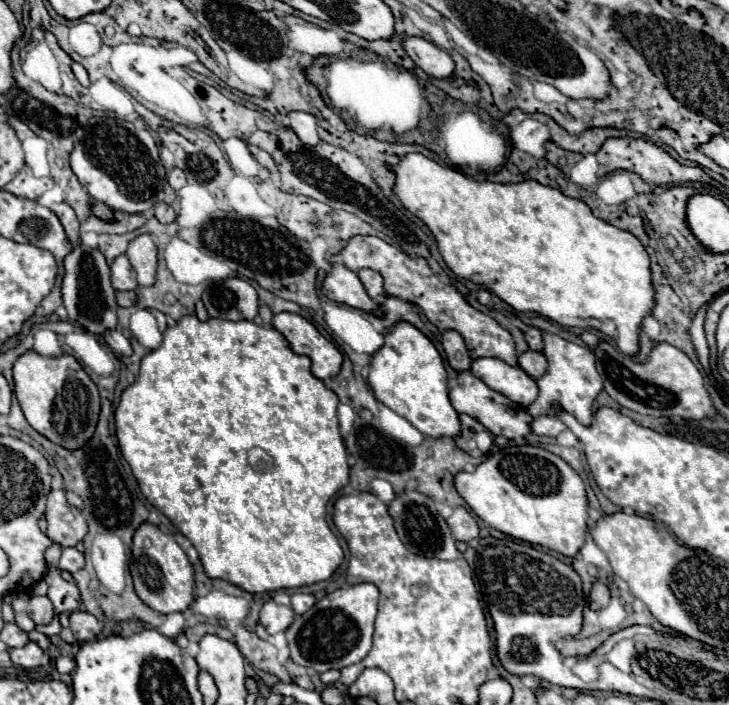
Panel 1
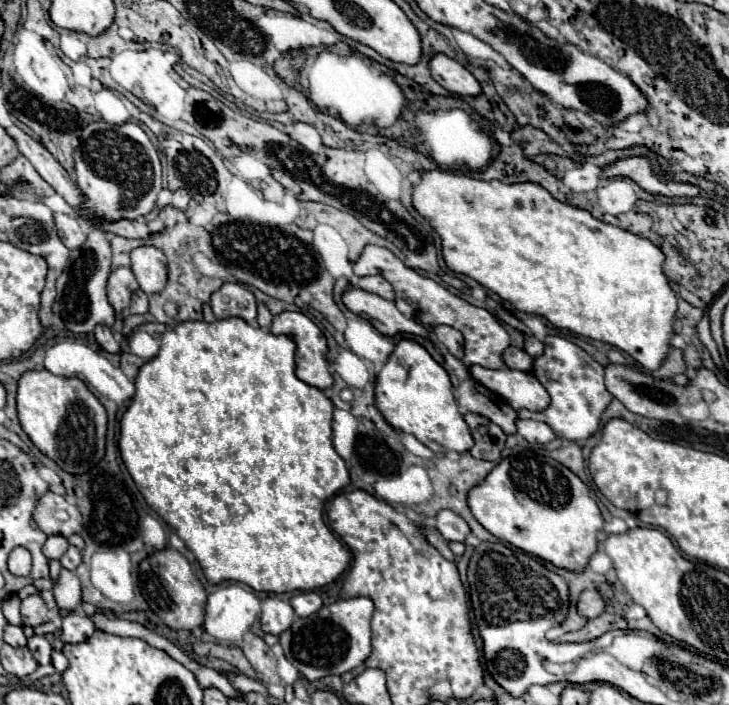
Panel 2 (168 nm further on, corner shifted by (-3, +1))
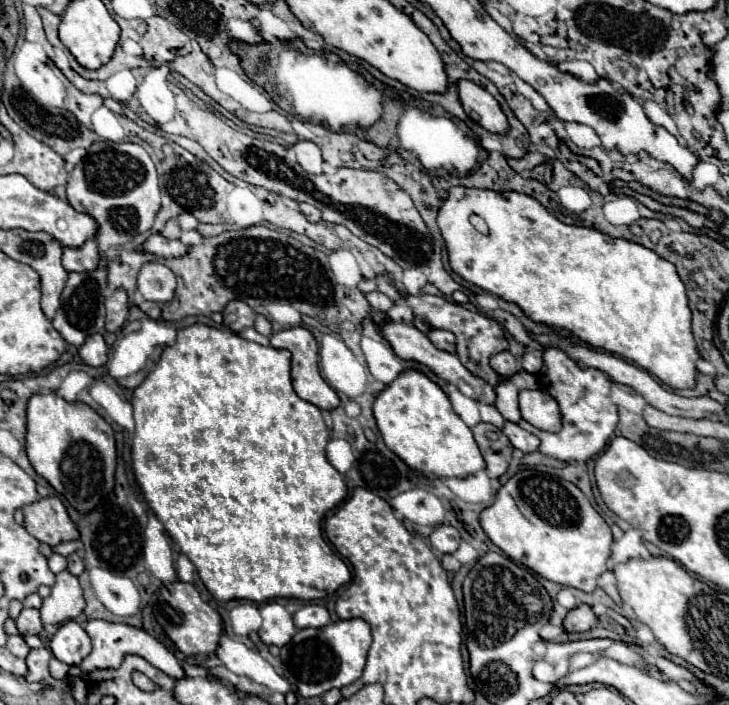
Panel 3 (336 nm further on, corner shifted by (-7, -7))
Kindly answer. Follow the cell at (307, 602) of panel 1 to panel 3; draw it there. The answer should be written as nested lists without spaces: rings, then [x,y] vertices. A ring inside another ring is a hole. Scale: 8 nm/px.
[[[307,604],[299,612],[293,614],[293,622],[297,628],[323,628],[329,624],[329,612],[325,606],[319,604]]]

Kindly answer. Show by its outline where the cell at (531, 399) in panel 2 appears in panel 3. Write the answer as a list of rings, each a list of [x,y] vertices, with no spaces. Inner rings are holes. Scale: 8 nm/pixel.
[[[521,390],[519,392],[519,410],[523,420],[545,432],[561,430],[561,410],[555,398],[543,390]]]

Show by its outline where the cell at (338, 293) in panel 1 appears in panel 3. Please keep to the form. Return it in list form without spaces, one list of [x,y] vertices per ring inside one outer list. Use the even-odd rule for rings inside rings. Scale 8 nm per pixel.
[[[389,320],[389,322],[381,324],[381,332],[383,332],[385,340],[391,344],[391,348],[395,350],[395,354],[397,354],[399,358],[427,366],[427,368],[429,368],[435,376],[439,376],[441,380],[445,380],[445,382],[449,382],[449,384],[455,384],[455,386],[461,390],[461,394],[465,394],[467,398],[473,398],[473,400],[477,400],[477,402],[481,402],[481,404],[491,404],[491,406],[495,404],[497,394],[495,394],[495,388],[493,388],[491,384],[483,382],[483,378],[475,378],[475,374],[471,374],[471,372],[459,362],[457,354],[449,354],[449,352],[443,352],[443,350],[435,348],[435,346],[429,342],[429,338],[427,338],[423,332],[419,332],[415,326],[407,326],[405,322],[393,322],[393,320]]]

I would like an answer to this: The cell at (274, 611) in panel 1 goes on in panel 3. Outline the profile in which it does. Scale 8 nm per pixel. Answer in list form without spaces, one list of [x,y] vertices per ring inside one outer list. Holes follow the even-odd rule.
[[[267,602],[265,606],[261,606],[261,618],[263,624],[259,628],[259,638],[263,644],[267,646],[285,646],[293,634],[297,632],[291,614],[285,610],[285,606],[277,604],[277,602]]]

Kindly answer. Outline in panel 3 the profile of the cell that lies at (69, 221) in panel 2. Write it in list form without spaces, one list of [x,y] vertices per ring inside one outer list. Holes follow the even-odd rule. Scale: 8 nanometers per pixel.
[[[95,240],[81,248],[63,248],[63,268],[67,272],[93,272],[99,266],[99,248]]]

